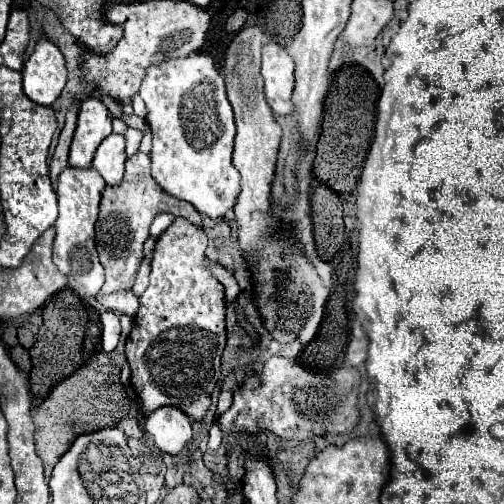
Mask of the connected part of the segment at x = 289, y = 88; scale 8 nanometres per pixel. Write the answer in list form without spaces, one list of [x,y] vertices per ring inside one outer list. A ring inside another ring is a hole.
[[[275,41],[263,45],[261,75],[265,81],[265,97],[275,115],[289,115],[293,111],[293,59]]]

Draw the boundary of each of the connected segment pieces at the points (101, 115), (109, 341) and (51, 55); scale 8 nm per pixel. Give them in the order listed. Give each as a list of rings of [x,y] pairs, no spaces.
[[[89,97],[79,107],[77,129],[69,149],[69,165],[87,169],[99,143],[111,135],[111,115],[109,109],[95,97]]]
[[[103,311],[99,315],[99,321],[101,321],[101,345],[103,345],[103,351],[111,353],[119,343],[119,333],[121,333],[119,313]]]
[[[45,33],[39,35],[37,45],[23,65],[23,91],[39,105],[53,105],[67,81],[65,57],[57,43]]]

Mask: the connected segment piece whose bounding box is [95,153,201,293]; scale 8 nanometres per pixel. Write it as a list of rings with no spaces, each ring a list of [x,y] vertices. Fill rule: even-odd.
[[[135,153],[125,163],[123,181],[117,187],[105,187],[99,205],[99,219],[95,231],[97,231],[97,251],[105,267],[105,283],[101,289],[103,293],[115,293],[133,287],[139,263],[143,259],[143,243],[149,237],[149,225],[155,213],[159,211],[181,215],[201,225],[201,217],[193,205],[173,199],[173,195],[169,197],[169,193],[163,193],[163,189],[157,187],[157,181],[151,177],[149,155]]]

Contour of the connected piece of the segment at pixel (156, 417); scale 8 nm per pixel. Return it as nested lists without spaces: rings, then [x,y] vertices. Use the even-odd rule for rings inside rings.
[[[163,405],[145,417],[145,431],[153,437],[155,447],[177,455],[193,437],[189,417],[171,405]]]

